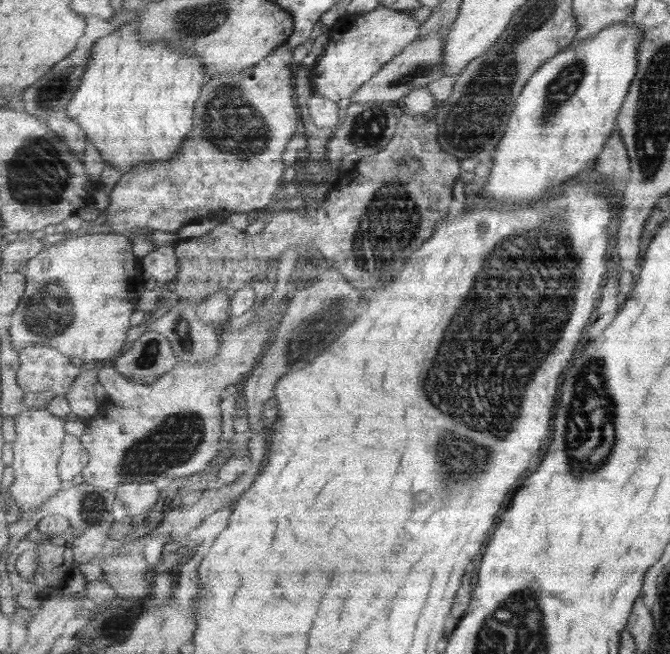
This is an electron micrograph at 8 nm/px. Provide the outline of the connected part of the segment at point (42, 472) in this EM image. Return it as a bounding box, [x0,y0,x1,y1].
[11,405,66,515]

